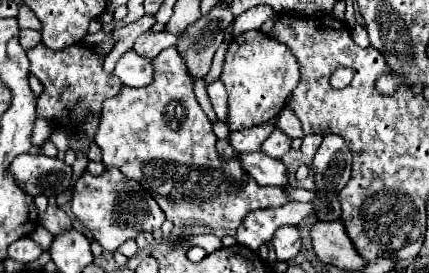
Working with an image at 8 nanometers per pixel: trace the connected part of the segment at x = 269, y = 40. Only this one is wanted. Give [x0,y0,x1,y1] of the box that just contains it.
[219,31,299,129]

